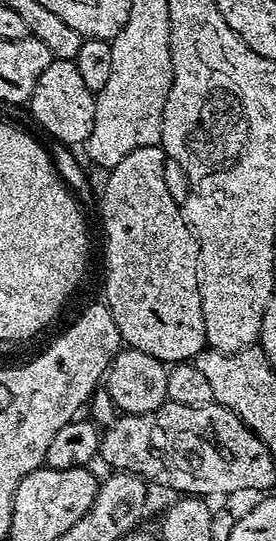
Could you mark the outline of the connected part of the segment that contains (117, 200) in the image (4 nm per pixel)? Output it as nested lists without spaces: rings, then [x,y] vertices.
[[[160,145],[135,148],[110,169],[107,192],[99,197],[101,226],[105,229],[105,295],[103,301],[126,347],[147,352],[166,364],[196,359],[206,349],[203,304],[199,281],[197,238],[185,221],[182,207],[173,199],[165,179],[167,155]]]

